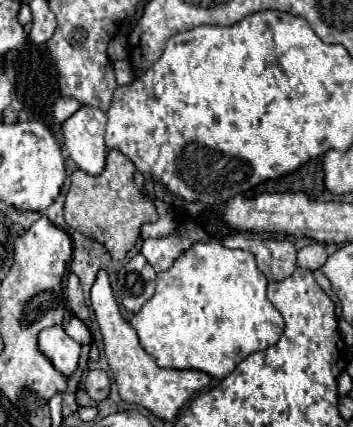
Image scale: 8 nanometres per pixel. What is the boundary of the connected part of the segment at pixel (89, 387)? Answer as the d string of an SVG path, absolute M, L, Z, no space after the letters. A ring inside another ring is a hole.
M102 369L88 371L86 381L84 381L84 389L94 401L104 401L110 393L110 379L108 379L106 371L102 371Z

